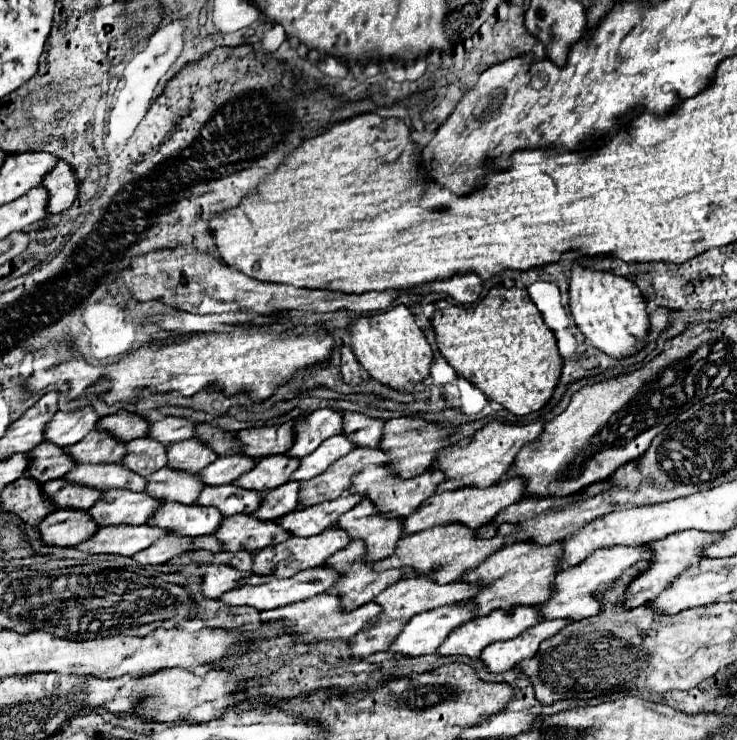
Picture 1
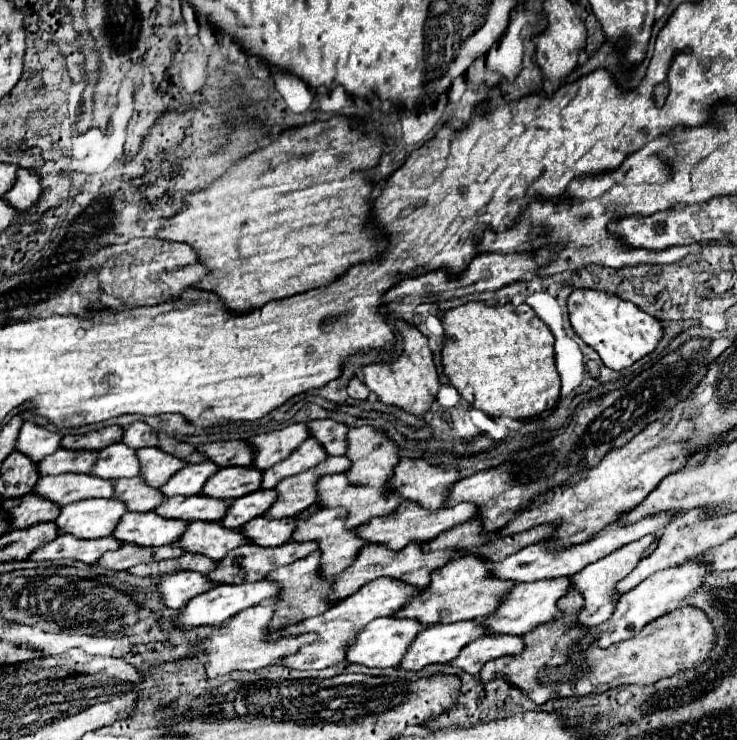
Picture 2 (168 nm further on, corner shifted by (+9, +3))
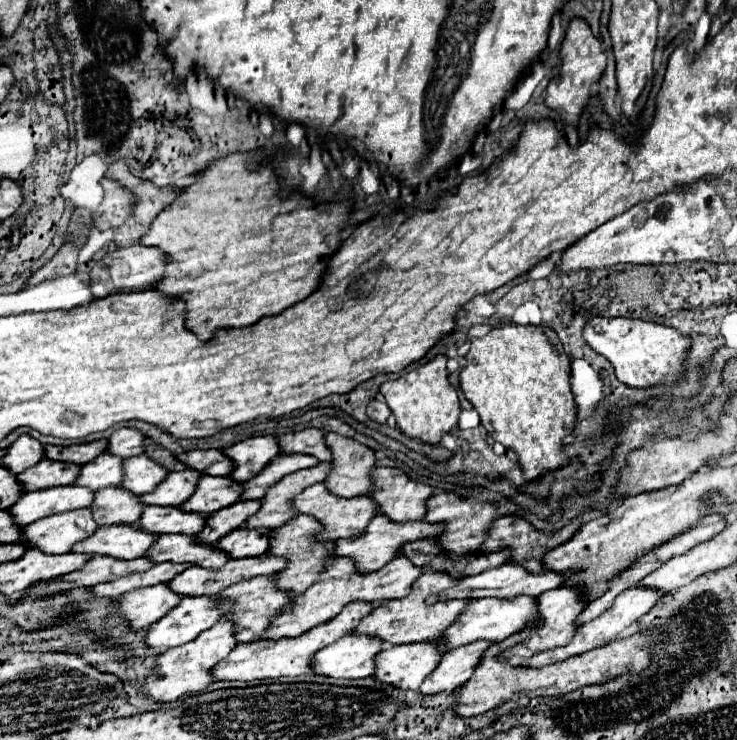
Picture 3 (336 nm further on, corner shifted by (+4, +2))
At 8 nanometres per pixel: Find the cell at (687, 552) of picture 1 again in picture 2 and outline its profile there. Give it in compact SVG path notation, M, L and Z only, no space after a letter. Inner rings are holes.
M648 534L636 542L630 542L628 546L622 546L620 550L600 558L600 562L592 562L592 566L586 566L584 570L580 570L580 574L572 576L572 584L584 594L584 608L578 616L578 622L584 626L600 626L604 624L608 618L612 618L612 608L616 608L616 602L620 598L620 594L616 594L616 582L620 582L620 578L626 578L636 564L644 558L644 552L648 550L648 546L652 546L652 542L656 540L656 534Z

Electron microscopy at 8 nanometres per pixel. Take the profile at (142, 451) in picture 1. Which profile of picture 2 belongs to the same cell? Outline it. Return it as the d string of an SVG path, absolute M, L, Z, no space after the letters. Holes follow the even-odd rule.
M116 442L98 452L98 462L92 468L94 476L100 478L132 478L140 476L140 462L136 458L136 450L124 446L124 442Z

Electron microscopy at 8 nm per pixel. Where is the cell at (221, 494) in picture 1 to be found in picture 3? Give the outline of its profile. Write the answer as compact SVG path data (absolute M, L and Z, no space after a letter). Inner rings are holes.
M145 507L139 519L139 529L151 535L197 535L205 525L203 515L183 513L179 507Z

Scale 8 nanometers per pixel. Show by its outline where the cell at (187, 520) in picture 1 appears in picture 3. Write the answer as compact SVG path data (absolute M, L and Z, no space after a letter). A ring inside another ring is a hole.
M109 525L99 527L89 539L73 545L73 553L87 555L107 555L113 559L137 559L153 545L157 535L147 535L133 525Z

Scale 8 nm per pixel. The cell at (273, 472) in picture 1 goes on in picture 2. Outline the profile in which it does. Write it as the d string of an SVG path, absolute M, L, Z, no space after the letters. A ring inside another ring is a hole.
M226 466L208 478L202 494L222 500L234 500L244 494L256 492L260 488L262 474L264 472L254 466Z

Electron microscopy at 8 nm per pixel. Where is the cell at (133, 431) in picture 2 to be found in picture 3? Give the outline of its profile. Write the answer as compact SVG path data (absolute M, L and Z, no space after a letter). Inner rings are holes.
M123 427L123 429L113 431L113 435L109 437L107 453L121 455L121 459L129 459L129 457L143 453L143 441L145 441L145 437L141 435L141 431Z

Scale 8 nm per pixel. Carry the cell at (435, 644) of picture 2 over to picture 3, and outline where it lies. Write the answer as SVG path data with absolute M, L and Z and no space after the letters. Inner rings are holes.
M433 641L391 645L385 647L381 653L377 653L373 677L379 683L391 687L417 691L425 675L429 675L437 667L443 655L445 651L437 649Z

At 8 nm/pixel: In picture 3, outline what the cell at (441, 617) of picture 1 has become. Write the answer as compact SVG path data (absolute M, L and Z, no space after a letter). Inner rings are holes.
M347 635L313 655L313 675L337 679L363 679L373 675L373 659L381 641L367 635Z

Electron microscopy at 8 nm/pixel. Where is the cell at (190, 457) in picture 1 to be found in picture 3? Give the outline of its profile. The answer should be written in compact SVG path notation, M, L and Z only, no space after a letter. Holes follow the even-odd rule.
M141 453L133 459L125 459L125 483L121 483L121 487L133 495L143 495L153 491L165 475L167 471L161 465Z

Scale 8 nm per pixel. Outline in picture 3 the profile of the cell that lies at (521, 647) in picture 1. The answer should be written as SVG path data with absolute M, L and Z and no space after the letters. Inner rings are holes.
M475 641L465 647L451 649L443 655L441 663L435 671L421 683L421 695L435 695L435 693L451 693L461 683L467 683L473 669L477 667L481 653L489 647L487 641Z

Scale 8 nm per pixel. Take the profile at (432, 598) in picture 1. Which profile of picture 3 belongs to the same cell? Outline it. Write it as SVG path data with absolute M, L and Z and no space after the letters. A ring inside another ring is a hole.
M349 603L337 617L327 623L313 627L311 631L303 633L301 637L293 639L279 639L279 641L253 641L253 643L239 643L217 667L213 667L213 677L217 681L261 681L261 679L279 679L279 677L295 677L311 671L311 659L329 643L337 641L353 633L357 623L375 609L375 603Z

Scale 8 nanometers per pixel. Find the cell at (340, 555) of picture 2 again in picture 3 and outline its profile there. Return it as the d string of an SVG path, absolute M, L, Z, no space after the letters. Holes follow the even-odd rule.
M295 515L293 519L289 519L289 523L283 523L281 527L271 531L271 543L269 543L267 553L289 559L289 567L277 573L277 585L281 587L281 591L293 591L293 595L303 593L325 571L325 563L333 561L327 555L329 549L333 547L333 541L327 541L327 543L317 541L315 535L319 531L321 531L321 523L313 519L311 515Z

